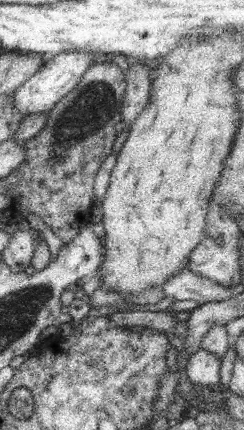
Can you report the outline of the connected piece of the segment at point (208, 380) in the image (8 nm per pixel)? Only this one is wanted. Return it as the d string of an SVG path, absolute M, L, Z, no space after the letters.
M202 348L189 356L186 374L189 381L198 386L214 386L220 380L221 359Z

